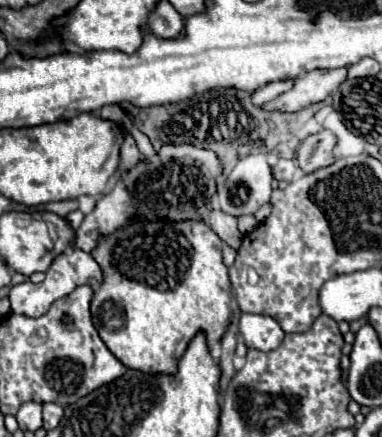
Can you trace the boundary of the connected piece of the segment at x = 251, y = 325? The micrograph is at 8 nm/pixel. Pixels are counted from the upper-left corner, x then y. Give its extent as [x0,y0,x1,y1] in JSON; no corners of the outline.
[239,313,283,351]

